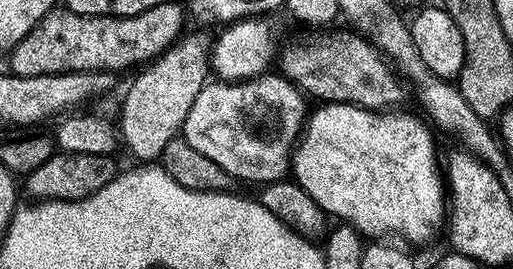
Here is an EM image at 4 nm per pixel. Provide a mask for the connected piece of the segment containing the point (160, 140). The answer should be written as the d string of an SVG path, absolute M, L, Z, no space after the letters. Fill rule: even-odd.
M204 30L187 34L147 63L124 94L124 103L120 106L120 122L118 120L118 137L123 149L128 149L137 158L137 163L155 163L163 155L166 144L181 137L186 116L209 81L213 35L208 35Z

